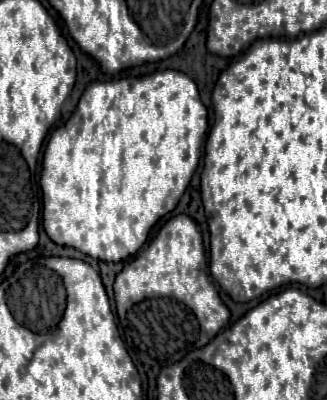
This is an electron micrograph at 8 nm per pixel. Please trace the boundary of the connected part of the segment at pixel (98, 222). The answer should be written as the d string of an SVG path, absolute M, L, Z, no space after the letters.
M156 70L148 76L142 78L120 78L120 80L110 80L110 82L92 82L84 90L84 94L78 100L76 112L66 120L64 126L56 128L44 148L44 160L42 160L42 174L40 174L40 186L42 186L42 200L44 200L44 210L42 210L42 226L46 234L60 246L72 246L92 258L104 260L104 262L120 262L128 256L134 256L144 242L148 240L150 228L166 214L170 214L180 196L184 194L196 166L200 160L202 152L202 142L208 132L208 112L206 106L200 102L198 88L192 78L188 78L184 72L178 70Z

